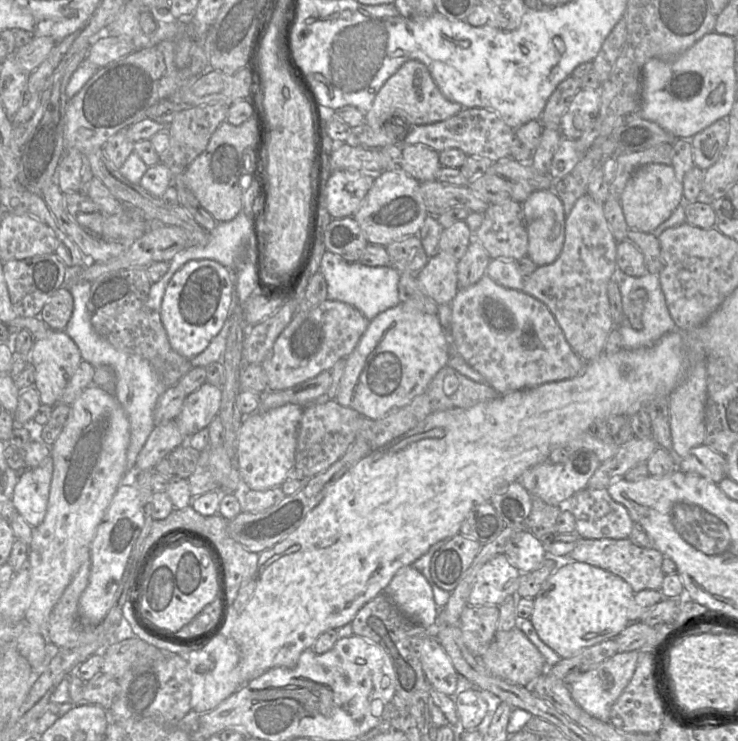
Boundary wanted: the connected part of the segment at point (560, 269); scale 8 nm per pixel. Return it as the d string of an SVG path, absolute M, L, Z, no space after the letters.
M588 194L583 195L580 197L573 209L570 212L570 215L566 217L566 222L565 222L565 240L564 240L564 245L561 251L561 254L557 258L556 261L549 265L545 266L538 266L537 269L528 277L524 278L524 287L523 287L523 292L533 296L534 298L540 300L543 302L547 307L550 309L552 314L554 315L557 323L561 327L566 340L572 347L572 349L575 351L575 353L580 356L584 361L591 361L598 357L601 353L604 352L604 347L605 343L607 341L607 338L609 336L609 333L615 328L612 315L611 315L611 308L610 308L610 302L608 299L608 292L607 292L607 287L609 281L612 279L613 274L615 269L617 268L617 262L616 262L616 251L617 251L617 244L618 242L615 240L608 222L605 218L604 215L604 210L603 210L603 204L604 203L599 203L595 201L591 196Z

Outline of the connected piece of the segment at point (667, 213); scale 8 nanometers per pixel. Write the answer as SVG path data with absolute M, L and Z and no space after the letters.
M648 164L633 173L621 195L620 203L629 229L652 232L666 221L680 204L685 203L683 185L677 179L672 165Z

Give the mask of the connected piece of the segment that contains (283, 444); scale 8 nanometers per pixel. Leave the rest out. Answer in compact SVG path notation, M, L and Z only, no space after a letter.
M287 403L244 417L238 432L236 467L245 489L268 490L281 487L288 473L295 468L298 428L304 407Z

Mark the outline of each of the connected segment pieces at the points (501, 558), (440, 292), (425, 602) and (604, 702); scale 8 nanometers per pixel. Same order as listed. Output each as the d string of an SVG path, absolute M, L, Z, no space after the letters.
M497 554L487 561L477 572L473 588L468 598L471 606L499 606L507 598L516 596L521 572L509 561L504 554Z
M437 252L416 273L419 284L437 305L451 305L459 291L457 263L458 260L451 254Z
M412 565L400 568L384 593L391 597L408 618L426 629L435 629L439 608L435 604L433 591L423 574Z
M618 652L595 668L582 673L569 686L570 694L576 704L590 716L603 722L610 722L610 711L631 680L637 666L639 652Z

